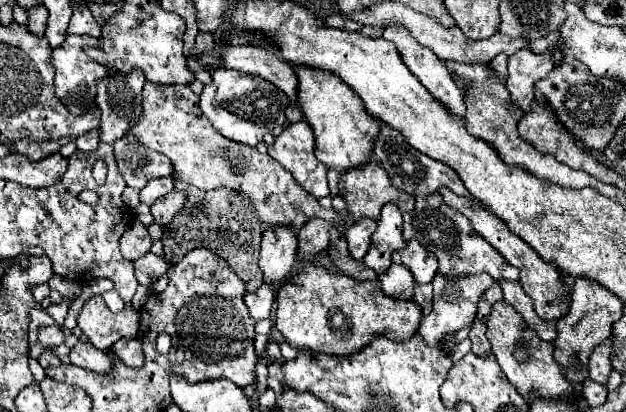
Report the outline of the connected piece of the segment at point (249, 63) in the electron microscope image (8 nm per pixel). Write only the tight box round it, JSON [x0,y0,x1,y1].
[216,44,298,106]

